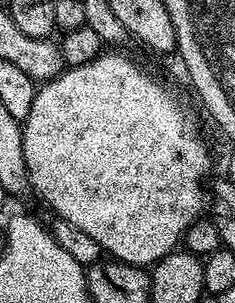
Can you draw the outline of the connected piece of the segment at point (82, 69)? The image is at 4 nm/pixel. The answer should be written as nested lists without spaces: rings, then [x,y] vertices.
[[[108,50],[91,60],[89,64],[83,64],[77,68],[65,67],[59,76],[52,80],[43,81],[37,87],[34,106],[30,106],[30,114],[22,122],[24,134],[24,157],[28,167],[28,179],[31,191],[37,192],[50,207],[56,211],[59,219],[67,222],[71,228],[76,228],[82,234],[90,234],[94,242],[111,259],[121,260],[127,264],[138,264],[151,266],[163,256],[169,256],[171,252],[177,251],[182,237],[188,231],[188,227],[201,219],[200,207],[205,207],[206,192],[200,189],[200,179],[208,172],[212,164],[212,156],[208,153],[206,145],[200,141],[196,132],[188,133],[188,120],[176,101],[176,96],[164,84],[159,84],[152,76],[147,76],[134,61],[128,56],[123,56],[120,50]]]

